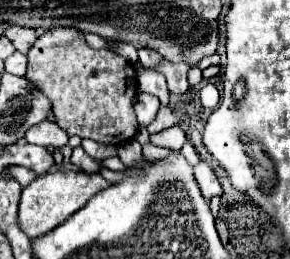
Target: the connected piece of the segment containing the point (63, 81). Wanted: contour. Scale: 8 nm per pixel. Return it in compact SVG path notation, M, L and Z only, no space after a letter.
M51 28L37 36L33 48L27 52L29 64L27 64L27 78L29 82L37 84L41 92L53 102L53 114L57 124L69 134L77 134L81 138L91 138L101 144L127 144L139 130L133 102L137 96L137 80L135 80L135 68L121 58L119 54L111 50L93 50L87 46L83 32L75 28Z

